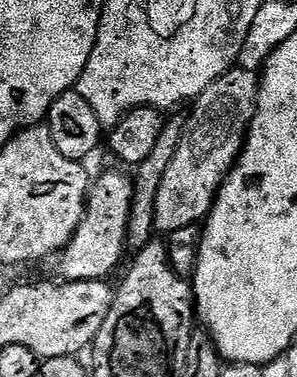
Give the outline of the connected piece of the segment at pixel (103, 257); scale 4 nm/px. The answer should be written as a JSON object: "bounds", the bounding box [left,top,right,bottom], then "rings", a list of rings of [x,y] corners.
{"bounds":[60,173,134,281],"rings":[[[109,173],[92,184],[85,205],[85,216],[73,239],[60,252],[61,275],[65,281],[108,280],[127,252],[129,218],[133,208],[134,180],[125,175]]]}

